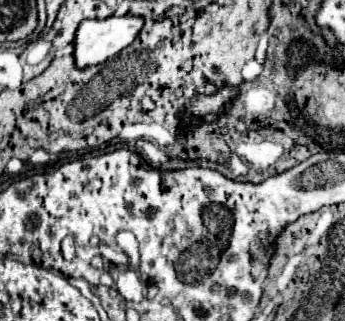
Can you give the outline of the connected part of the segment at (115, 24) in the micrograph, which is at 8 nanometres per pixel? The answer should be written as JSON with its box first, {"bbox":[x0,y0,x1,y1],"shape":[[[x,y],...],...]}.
{"bbox":[74,16,144,66],"shape":[[[108,16],[102,20],[86,20],[78,26],[74,40],[76,66],[94,66],[126,48],[144,26],[142,16]]]}

